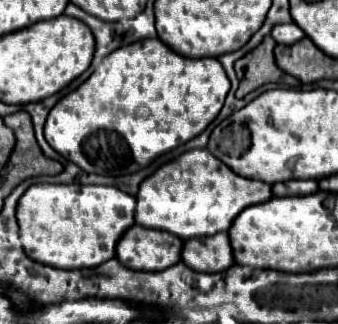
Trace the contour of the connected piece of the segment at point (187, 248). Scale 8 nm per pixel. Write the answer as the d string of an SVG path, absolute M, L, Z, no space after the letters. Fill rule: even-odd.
M228 232L220 236L204 236L204 240L186 240L182 246L182 262L196 272L222 272L234 264Z

